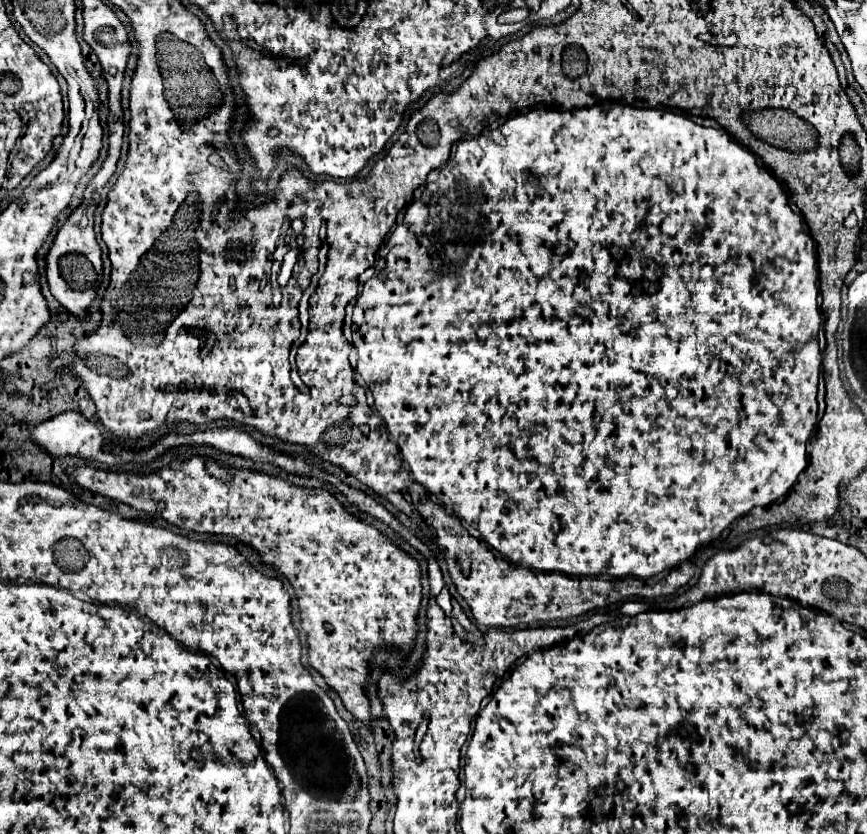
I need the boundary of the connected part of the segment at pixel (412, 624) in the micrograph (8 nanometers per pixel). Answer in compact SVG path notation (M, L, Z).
M192 458L184 464L170 464L150 476L128 476L122 472L104 472L82 466L74 472L74 478L90 492L124 502L142 512L160 514L166 522L178 528L228 534L236 536L244 544L250 544L266 564L276 566L294 586L302 612L302 628L310 644L310 666L316 668L324 676L326 684L338 692L354 718L366 724L370 722L368 698L364 694L368 660L374 650L384 644L394 644L408 654L416 638L416 616L422 600L422 586L420 566L414 558L396 548L374 526L354 518L328 490L302 490L278 478L250 470L230 470L226 476L214 476L206 470L202 458Z

